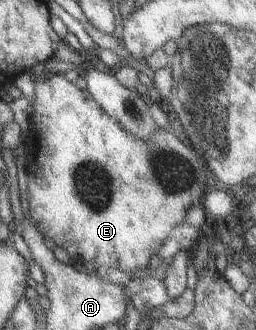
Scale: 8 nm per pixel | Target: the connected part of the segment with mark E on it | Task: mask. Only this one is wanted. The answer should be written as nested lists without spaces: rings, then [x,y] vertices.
[[[51,73],[45,78],[39,77],[34,83],[34,95],[31,101],[32,111],[28,116],[28,135],[22,143],[24,149],[25,172],[27,175],[27,203],[31,221],[34,222],[42,239],[50,239],[55,247],[73,253],[74,259],[82,259],[83,263],[93,263],[95,268],[112,267],[125,273],[138,274],[144,271],[147,262],[154,257],[167,234],[175,226],[183,223],[183,217],[190,207],[200,205],[206,189],[211,185],[210,172],[200,156],[195,155],[192,148],[183,145],[171,130],[157,129],[145,141],[135,139],[130,133],[123,131],[116,121],[113,121],[99,104],[89,95],[87,90],[78,89],[63,77],[61,73]]]

